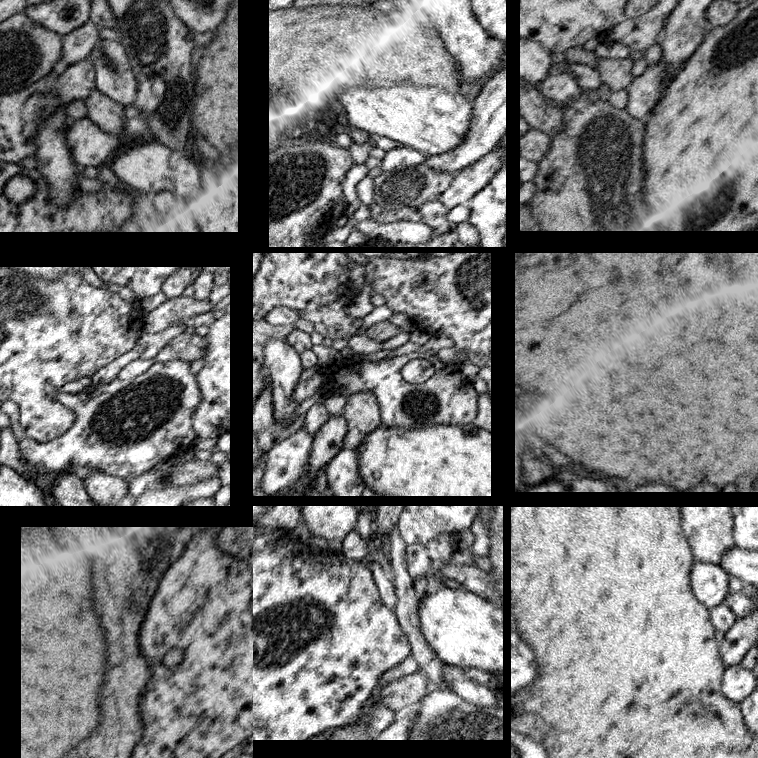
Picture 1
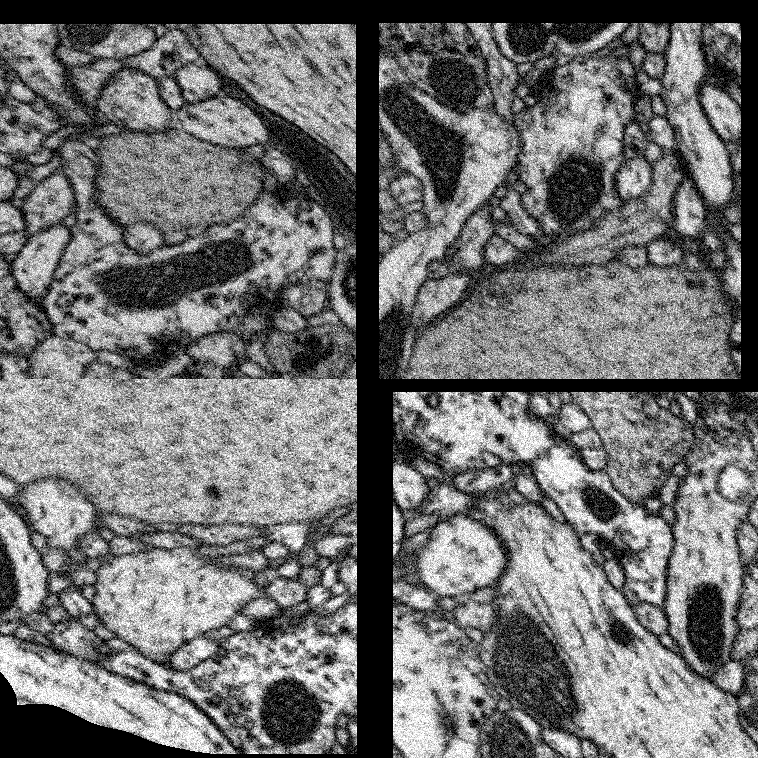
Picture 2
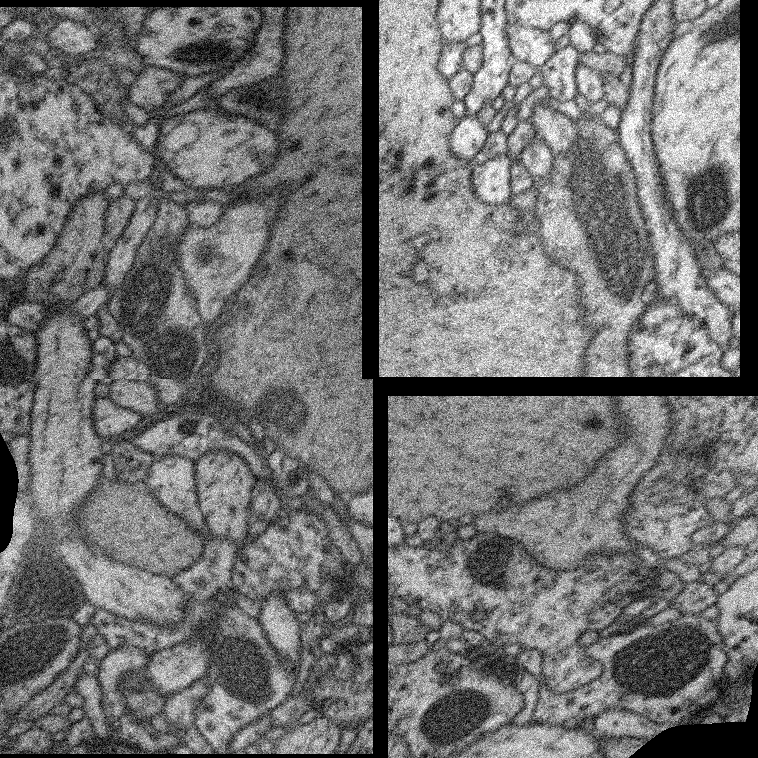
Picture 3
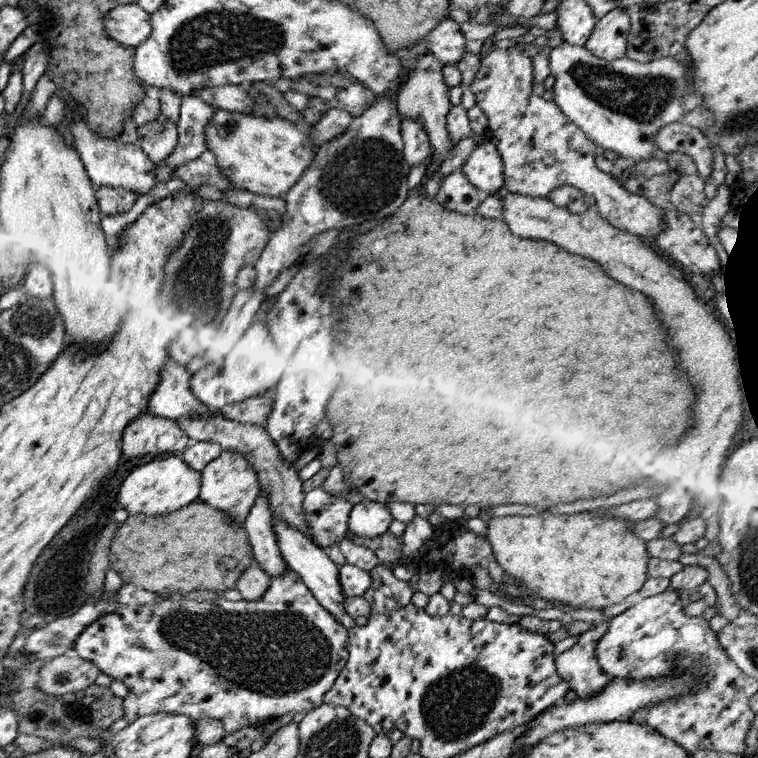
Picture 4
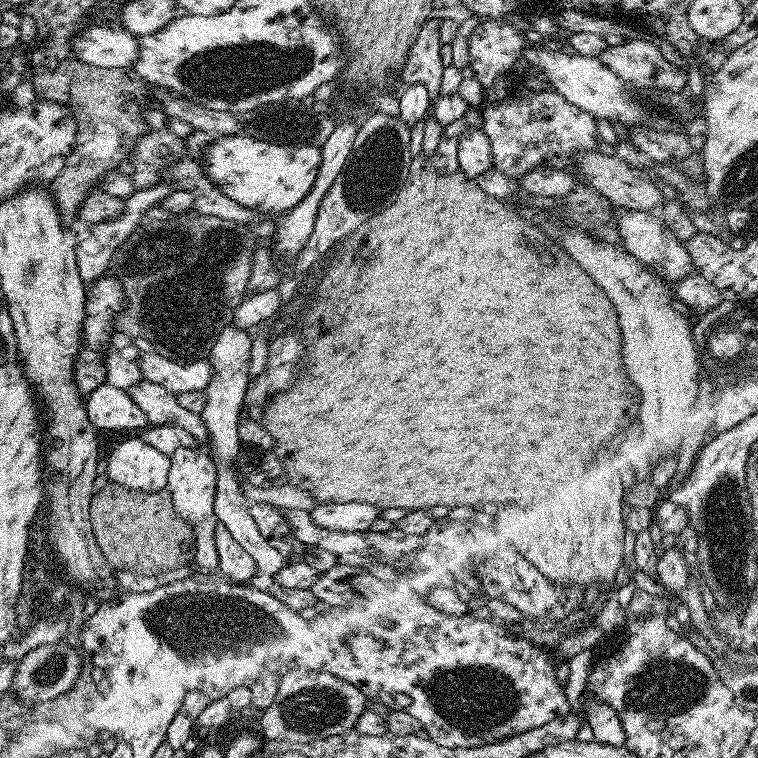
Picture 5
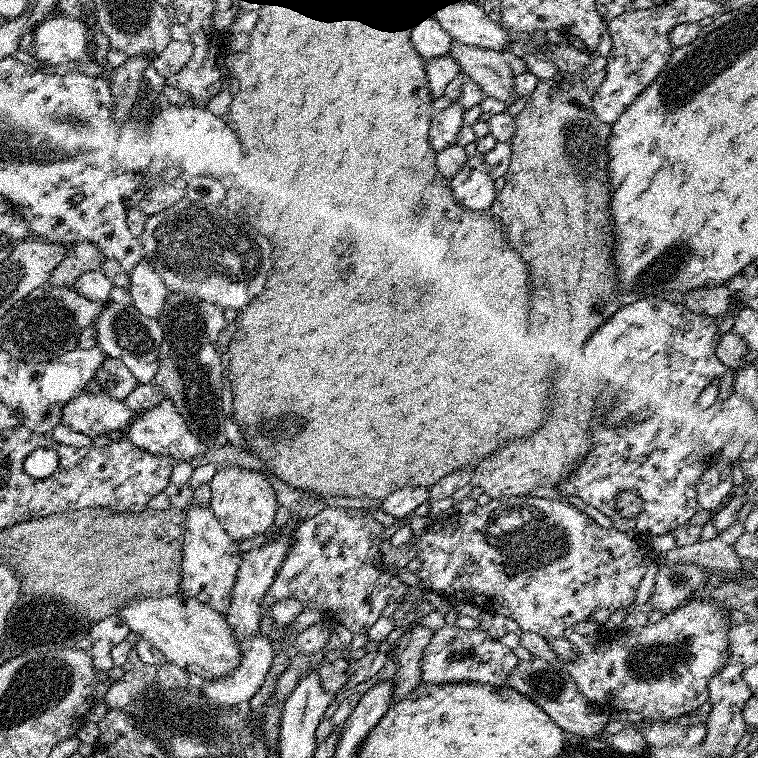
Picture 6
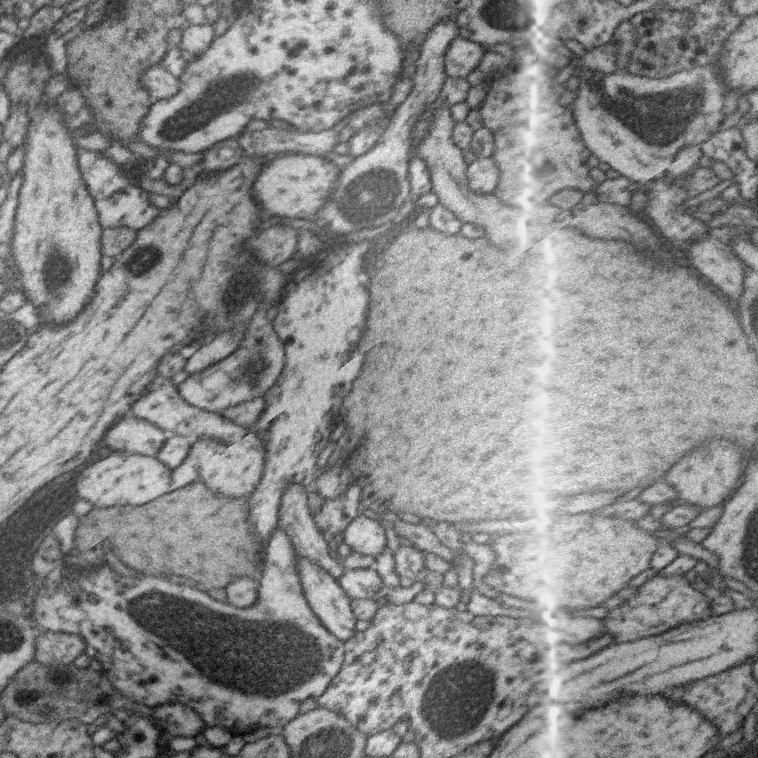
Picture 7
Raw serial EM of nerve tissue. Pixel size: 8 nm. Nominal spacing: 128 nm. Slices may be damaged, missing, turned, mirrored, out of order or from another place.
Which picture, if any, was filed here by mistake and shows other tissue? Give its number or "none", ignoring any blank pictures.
none

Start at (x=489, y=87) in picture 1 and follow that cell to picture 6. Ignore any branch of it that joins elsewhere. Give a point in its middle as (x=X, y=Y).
(x=256, y=570)

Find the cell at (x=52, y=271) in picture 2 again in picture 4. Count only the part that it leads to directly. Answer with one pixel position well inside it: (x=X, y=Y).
(x=318, y=573)

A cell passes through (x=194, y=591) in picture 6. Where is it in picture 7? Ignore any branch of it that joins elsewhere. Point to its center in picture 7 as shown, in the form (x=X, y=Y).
(x=119, y=479)

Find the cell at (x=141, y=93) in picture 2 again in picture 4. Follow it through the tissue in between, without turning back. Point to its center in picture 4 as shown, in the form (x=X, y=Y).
(x=232, y=485)

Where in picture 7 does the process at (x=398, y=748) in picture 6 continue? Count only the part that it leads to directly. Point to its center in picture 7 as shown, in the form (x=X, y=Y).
(x=633, y=741)

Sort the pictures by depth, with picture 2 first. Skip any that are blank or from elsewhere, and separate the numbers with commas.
2, 7, 4, 5, 3, 1, 6

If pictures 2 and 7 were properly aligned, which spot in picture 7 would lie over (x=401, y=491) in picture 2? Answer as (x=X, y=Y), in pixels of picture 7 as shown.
(x=387, y=127)

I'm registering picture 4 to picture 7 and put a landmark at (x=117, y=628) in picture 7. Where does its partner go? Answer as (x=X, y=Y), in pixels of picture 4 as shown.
(x=132, y=646)

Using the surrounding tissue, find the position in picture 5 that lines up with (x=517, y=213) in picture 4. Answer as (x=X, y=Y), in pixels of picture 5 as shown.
(x=501, y=197)

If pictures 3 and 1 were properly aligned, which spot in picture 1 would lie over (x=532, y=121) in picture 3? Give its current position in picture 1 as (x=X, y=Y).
(x=545, y=129)

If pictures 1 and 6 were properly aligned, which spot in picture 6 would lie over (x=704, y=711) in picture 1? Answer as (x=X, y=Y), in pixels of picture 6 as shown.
(x=421, y=178)

